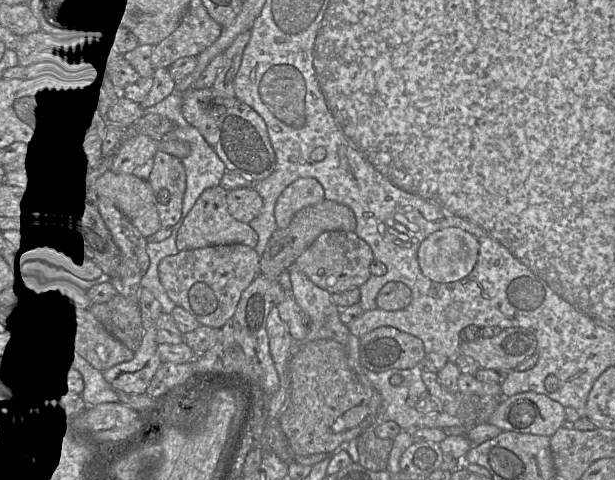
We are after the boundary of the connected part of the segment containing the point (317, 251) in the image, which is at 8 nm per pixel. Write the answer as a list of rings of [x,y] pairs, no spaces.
[[[324,232],[296,260],[295,265],[315,285],[331,294],[353,288],[360,288],[372,276],[371,263],[374,261],[371,247],[355,232]]]

